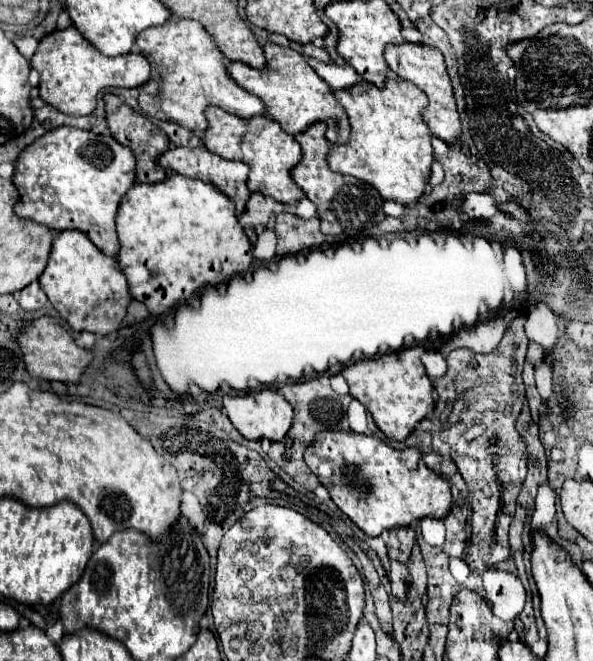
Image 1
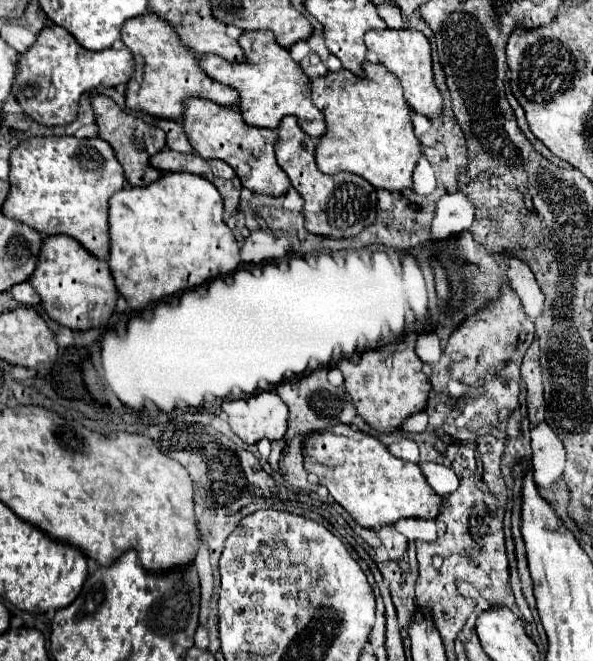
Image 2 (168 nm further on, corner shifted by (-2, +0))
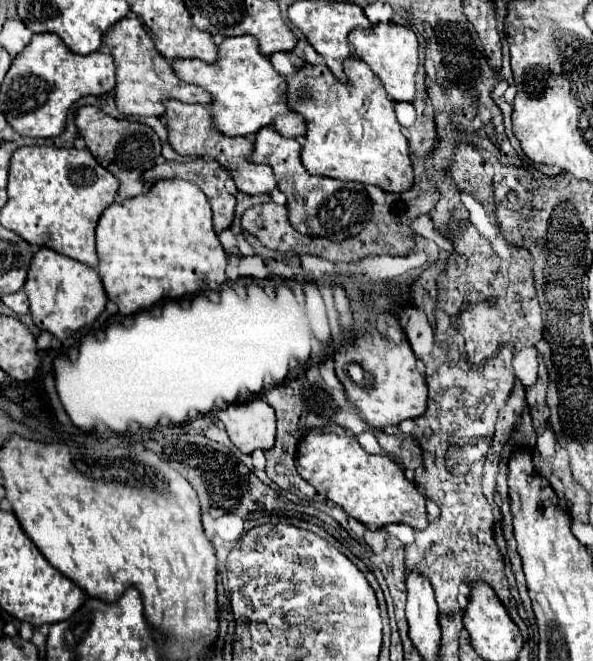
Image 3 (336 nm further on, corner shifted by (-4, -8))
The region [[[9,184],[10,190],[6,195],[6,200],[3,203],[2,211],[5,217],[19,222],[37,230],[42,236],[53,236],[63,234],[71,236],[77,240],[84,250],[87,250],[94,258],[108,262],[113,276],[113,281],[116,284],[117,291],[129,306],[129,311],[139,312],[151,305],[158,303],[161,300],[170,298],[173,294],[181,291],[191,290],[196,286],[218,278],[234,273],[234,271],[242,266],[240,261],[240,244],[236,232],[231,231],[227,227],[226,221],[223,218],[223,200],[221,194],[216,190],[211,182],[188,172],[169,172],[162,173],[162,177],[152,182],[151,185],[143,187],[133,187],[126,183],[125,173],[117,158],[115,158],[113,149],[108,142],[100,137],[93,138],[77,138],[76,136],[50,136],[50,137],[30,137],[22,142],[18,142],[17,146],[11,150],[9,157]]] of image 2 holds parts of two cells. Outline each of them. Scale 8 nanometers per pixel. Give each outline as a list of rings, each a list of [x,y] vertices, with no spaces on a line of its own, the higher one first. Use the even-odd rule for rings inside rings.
[[[76,136],[30,137],[11,150],[9,157],[10,190],[2,211],[5,217],[37,230],[42,236],[63,234],[77,240],[84,250],[99,260],[109,257],[108,203],[109,198],[125,187],[123,167],[115,158],[108,142],[100,137],[77,138]]]
[[[188,172],[162,173],[151,185],[133,187],[128,184],[109,198],[108,203],[109,257],[106,259],[117,291],[129,306],[139,312],[173,294],[234,273],[242,266],[240,244],[236,232],[227,227],[223,218],[221,194],[211,182]]]

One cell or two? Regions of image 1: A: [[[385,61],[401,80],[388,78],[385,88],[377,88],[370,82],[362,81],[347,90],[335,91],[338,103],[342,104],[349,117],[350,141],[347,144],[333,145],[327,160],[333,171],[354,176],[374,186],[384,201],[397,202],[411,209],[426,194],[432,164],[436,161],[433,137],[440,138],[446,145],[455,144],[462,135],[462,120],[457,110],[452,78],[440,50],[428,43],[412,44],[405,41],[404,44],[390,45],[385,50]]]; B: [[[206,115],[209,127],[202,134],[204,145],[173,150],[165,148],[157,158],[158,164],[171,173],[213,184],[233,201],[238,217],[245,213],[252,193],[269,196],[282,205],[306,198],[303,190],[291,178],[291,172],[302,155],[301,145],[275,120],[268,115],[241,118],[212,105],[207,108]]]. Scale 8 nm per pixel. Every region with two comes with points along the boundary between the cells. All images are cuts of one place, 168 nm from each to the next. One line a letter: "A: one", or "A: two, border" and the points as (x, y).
A: two, border (401, 79), (411, 81), (426, 96), (428, 101), (422, 116), (425, 125), (434, 136)
B: two, border (203, 145), (225, 159), (242, 161), (248, 167), (246, 186), (251, 193)

